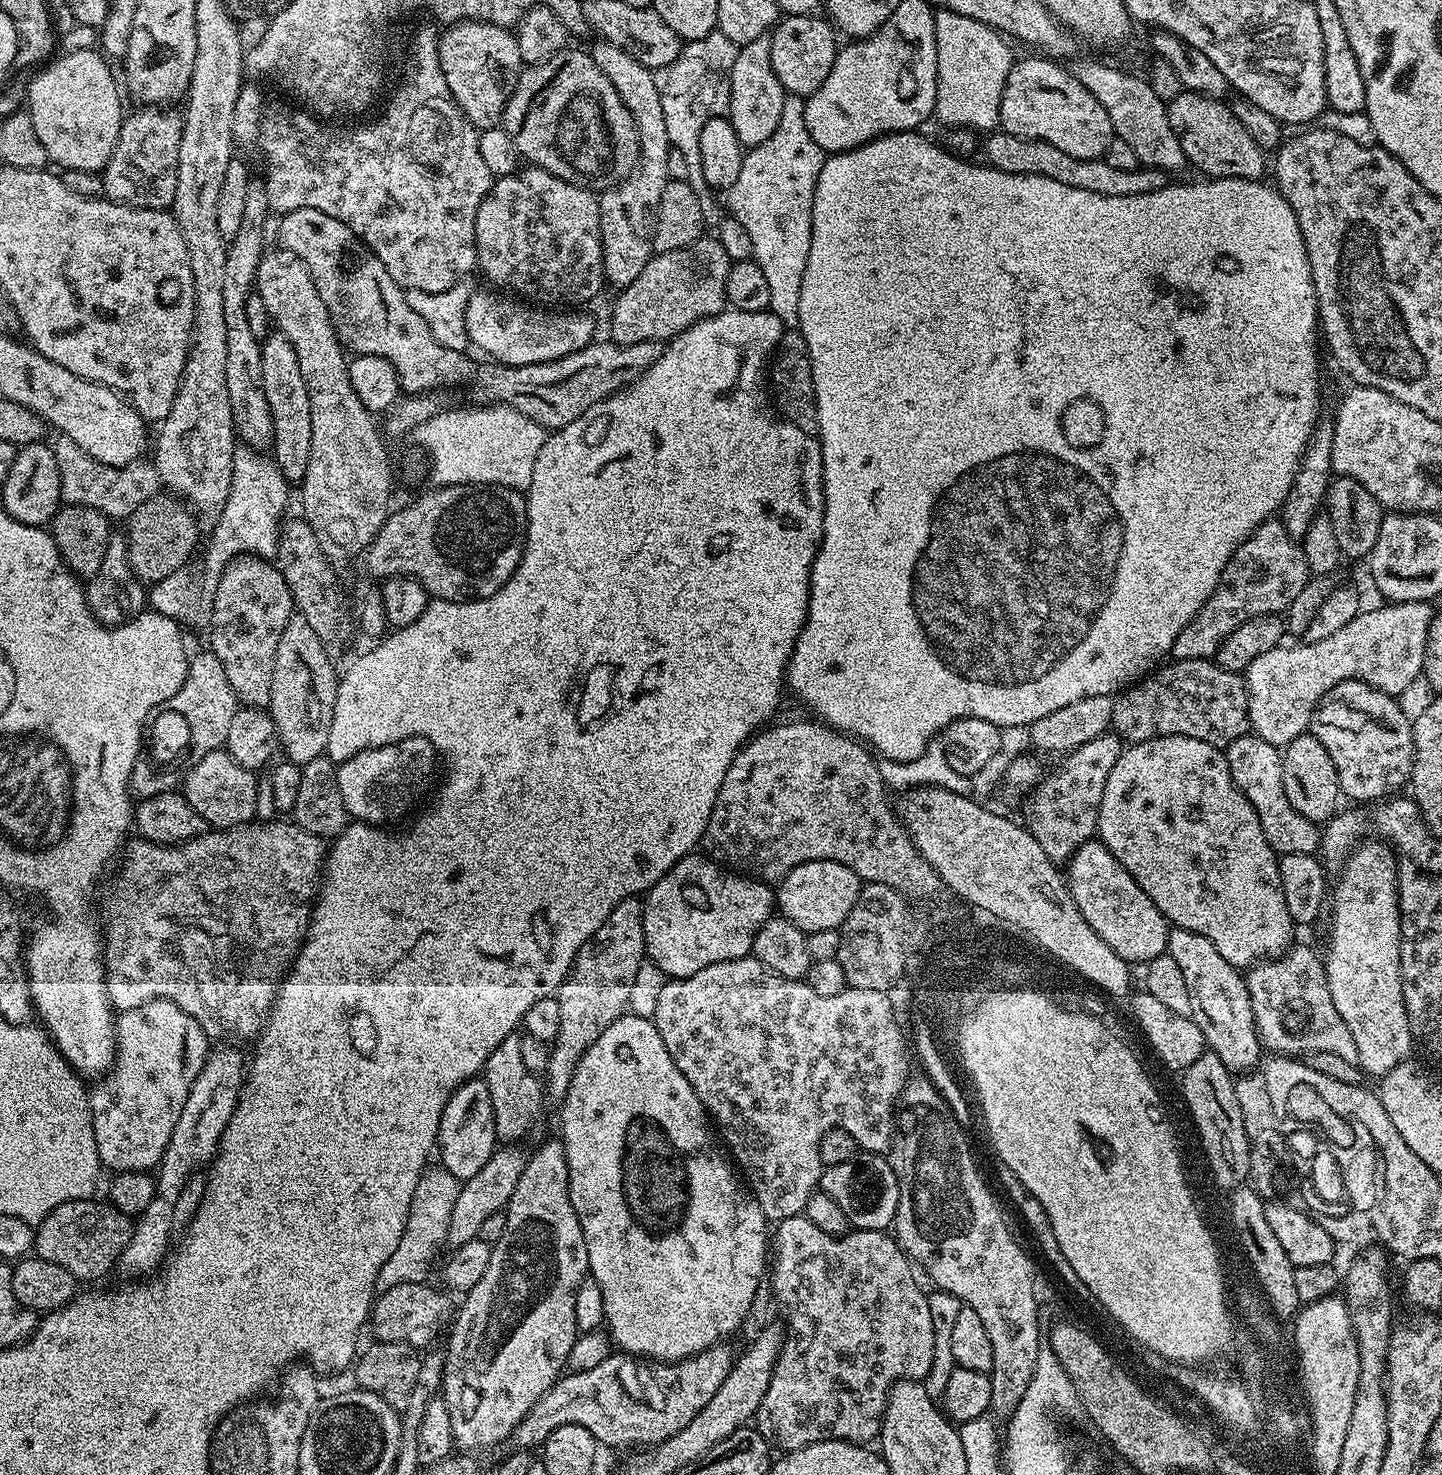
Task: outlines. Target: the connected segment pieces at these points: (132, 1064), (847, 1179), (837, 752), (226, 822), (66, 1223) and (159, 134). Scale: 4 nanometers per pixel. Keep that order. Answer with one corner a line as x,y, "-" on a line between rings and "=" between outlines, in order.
151,1000
142,1006
119,1013
115,1017
115,1021
116,1060
112,1064
110,1071
97,1083
101,1084
96,1089
94,1087
91,1089
88,1098
92,1107
92,1117
94,1118
94,1142
98,1142
100,1163
105,1169
113,1168
111,1171
116,1174
122,1172
148,1172
159,1165
162,1154
170,1142
170,1134
174,1134
174,1130
178,1128
178,1114
182,1114
182,1106
186,1106
186,1098
190,1094
190,1086
194,1086
194,1078
198,1078
198,1074
204,1065
204,1059
208,1057
210,1041
207,1034
202,1030
202,1026
198,1026
198,1022
194,1022
194,1018
190,1018
190,1014
186,1014
186,1010
182,1010
169,1000
=
857,1151
854,1158
838,1162
838,1166
824,1168
820,1173
819,1187
830,1194
838,1206
842,1206
842,1214
846,1214
853,1229
879,1232
893,1227
898,1210
898,1178
887,1155
=
796,720
793,724
773,723
771,726
757,731
741,747
734,758
734,762
730,762
730,770
726,770
726,778
722,778
720,783
718,798
714,802
710,822
704,831
703,851
717,864
739,875
751,876
754,880
763,880
765,882
779,882
784,879
786,874
790,874
790,870
794,870
794,866
802,866
806,862
833,860
850,870
854,870
854,874
860,877
861,881
869,884
890,886
894,891
899,892
901,896
912,902
928,902
924,900
930,899
936,891
941,891
940,876
934,870
934,866
930,866
930,862
926,862
926,858
917,850
911,834
904,829
904,821
900,819
893,801
892,804
888,801
889,789
886,787
880,773
877,757
861,741
845,733
838,732
834,728
829,728
822,722
808,720
=
217,750
206,754
191,765
188,777
183,777
182,794
186,802
203,818
205,825
213,829
233,828
239,824
251,824
256,820
258,806
258,776
246,770
230,758
227,750
=
99,1199
62,1202
41,1224
34,1228
34,1252
62,1270
70,1270
77,1282
100,1280
108,1271
117,1267
122,1250
132,1237
133,1217
119,1212
111,1203
99,1204
=
140,106
135,110
121,119
118,142
102,170
103,195
115,204
128,204
132,208
171,209
184,117
160,106

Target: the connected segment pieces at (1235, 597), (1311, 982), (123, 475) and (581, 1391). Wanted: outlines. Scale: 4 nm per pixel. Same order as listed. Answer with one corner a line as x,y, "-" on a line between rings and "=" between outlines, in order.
1283,519
1263,520
1253,530
1252,537
1246,542
1242,542
1238,546
1238,550
1232,553
1226,570
1222,570
1216,589
1208,595
1206,602
1198,610
1195,618
1185,626
1182,634
1178,634
1178,638
1174,638
1171,655
1178,660
1212,660
1222,646
1222,642
1226,642
1226,638
1230,634
1234,634
1234,630
1238,630
1238,626
1242,626
1242,622
1250,622
1250,618
1271,616
1287,610
1294,602
1294,598
1306,586
1309,577
1308,563
1301,541
1289,534
=
1297,943
1282,956
1261,960
1249,967
1246,972
1250,1006
1254,1010
1254,1022
1260,1035
1260,1043
1269,1053
1281,1056
1299,1057
1325,1051
1327,1054
1338,1054
1338,1058
1346,1058
1346,1062
1356,1062
1358,1046
1354,1046
1354,1034
1350,1034
1350,1026
1342,1022
1342,1014
1334,1007
1334,998
1330,998
1330,986
1326,978
1323,959
1312,948
=
60,436
54,444
58,470
60,471
60,494
64,504
81,504
98,509
106,514
109,521
127,521
129,516
150,498
161,491
160,476
156,472
155,463
137,462
125,468
106,466
90,454
86,454
69,436
=
727,1343
715,1344
696,1356
675,1362
652,1362
631,1354
609,1354
598,1366
581,1372
561,1375
550,1390
530,1406
526,1418
518,1422
510,1437
520,1450
536,1450
558,1426
582,1426
594,1434
597,1445
628,1448
631,1444
655,1446
677,1436
718,1394
718,1386
726,1382
734,1361

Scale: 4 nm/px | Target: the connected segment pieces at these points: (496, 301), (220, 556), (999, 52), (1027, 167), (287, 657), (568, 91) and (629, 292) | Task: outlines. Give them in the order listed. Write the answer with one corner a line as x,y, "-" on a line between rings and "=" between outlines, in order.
496,290
488,291
492,292
473,291
466,306
466,330
469,341
473,345
477,344
488,355
485,357
493,361
514,366
550,362
593,343
595,336
592,335
596,332
596,320
590,313
584,312
588,310
553,310
548,306
533,306
523,299
513,298
=
237,446
234,450
230,494
226,498
222,514
211,525
212,537
204,552
204,569
200,572
200,580
204,584
200,584
199,578
191,576
188,570
170,574
170,578
162,578
162,582
147,589
151,611
169,616
181,626
200,624
203,620
205,623
210,616
213,585
231,560
245,554
261,558
275,557
276,548
280,544
280,526
286,516
284,507
288,504
288,488
289,481
285,480
267,455
254,448
=
936,12
938,82
935,119
952,128
973,130
992,130
999,125
1002,90
1014,63
1014,55
1007,43
1009,41
989,24
954,12
=
992,130
983,137
982,152
987,167
1006,170
1014,174
1038,174
1046,178
1054,178
1054,182
1062,182
1066,186
1074,186
1078,190
1094,190
1094,194
1107,196
1129,196
1130,194
1146,194
1164,187
1165,173
1157,168
1138,167
1134,170
1117,170
1115,166
1106,166
1101,158
1098,160
1075,160
1070,154
1058,150
1058,146
1050,146
1050,142
1042,142
1034,138
1022,138
1003,130
=
294,614
282,630
278,654
274,658
274,678
270,682
270,702
267,711
276,727
276,738
282,752
293,764
301,766
325,755
330,738
330,722
334,722
334,698
338,683
338,668
328,657
329,649
314,634
310,622
=
565,46
551,57
529,64
521,71
504,106
503,127
512,136
516,151
529,165
546,170
578,188
603,190
625,180
640,156
638,132
630,110
618,98
618,90
598,70
594,58
580,48
=
708,234
701,236
690,246
653,255
652,259
646,262
642,274
638,274
634,282
623,285
619,289
620,297
613,302
612,317
608,320
608,328
612,331
611,343
667,342
697,324
698,321
725,311
728,304
726,278
732,266
733,261
729,260
726,250
722,250
720,241

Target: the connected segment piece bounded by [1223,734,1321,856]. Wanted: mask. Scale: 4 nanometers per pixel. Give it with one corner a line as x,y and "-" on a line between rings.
1249,734
1234,738
1234,742
1223,749
1223,754
1238,790
1248,799
1250,806
1254,806
1262,834
1266,834
1266,842
1270,842
1274,851
1280,856
1315,853
1320,846
1321,829
1310,818
1302,818
1302,814
1290,806
1290,798
1286,798
1286,786
1282,786
1284,757
1281,749
1260,736

